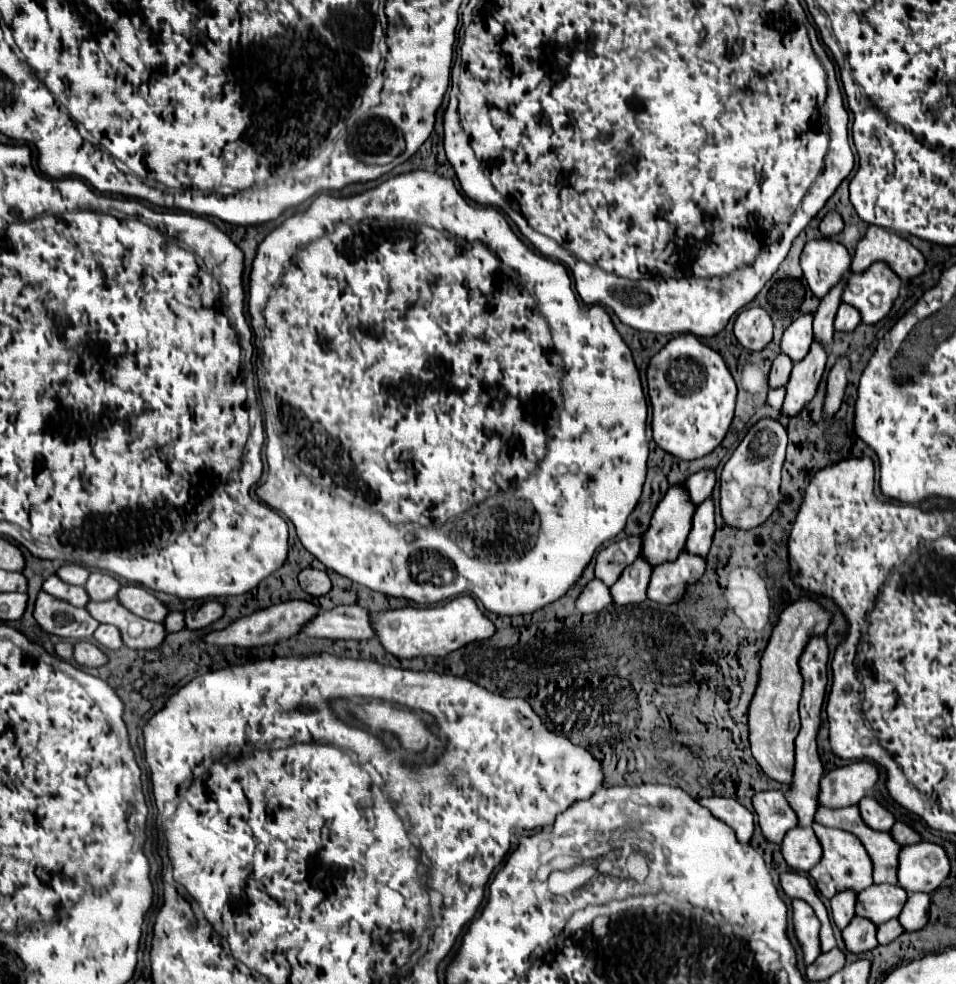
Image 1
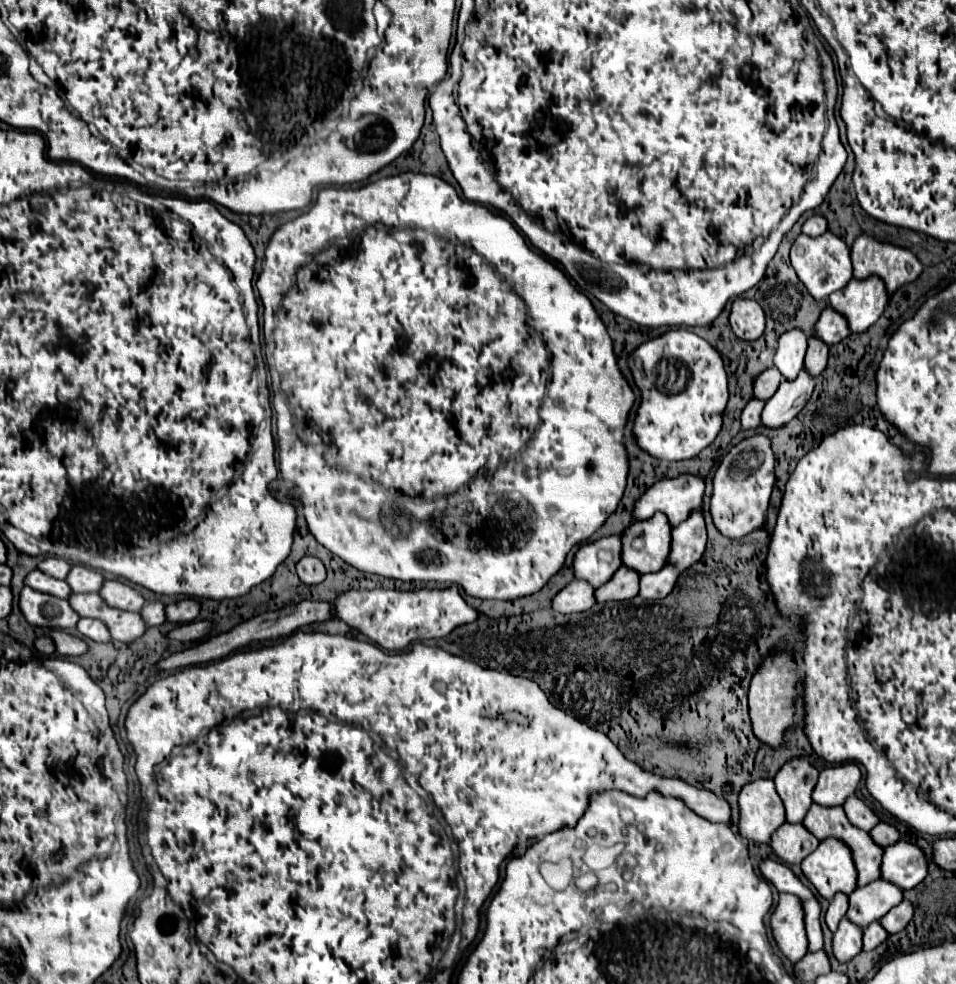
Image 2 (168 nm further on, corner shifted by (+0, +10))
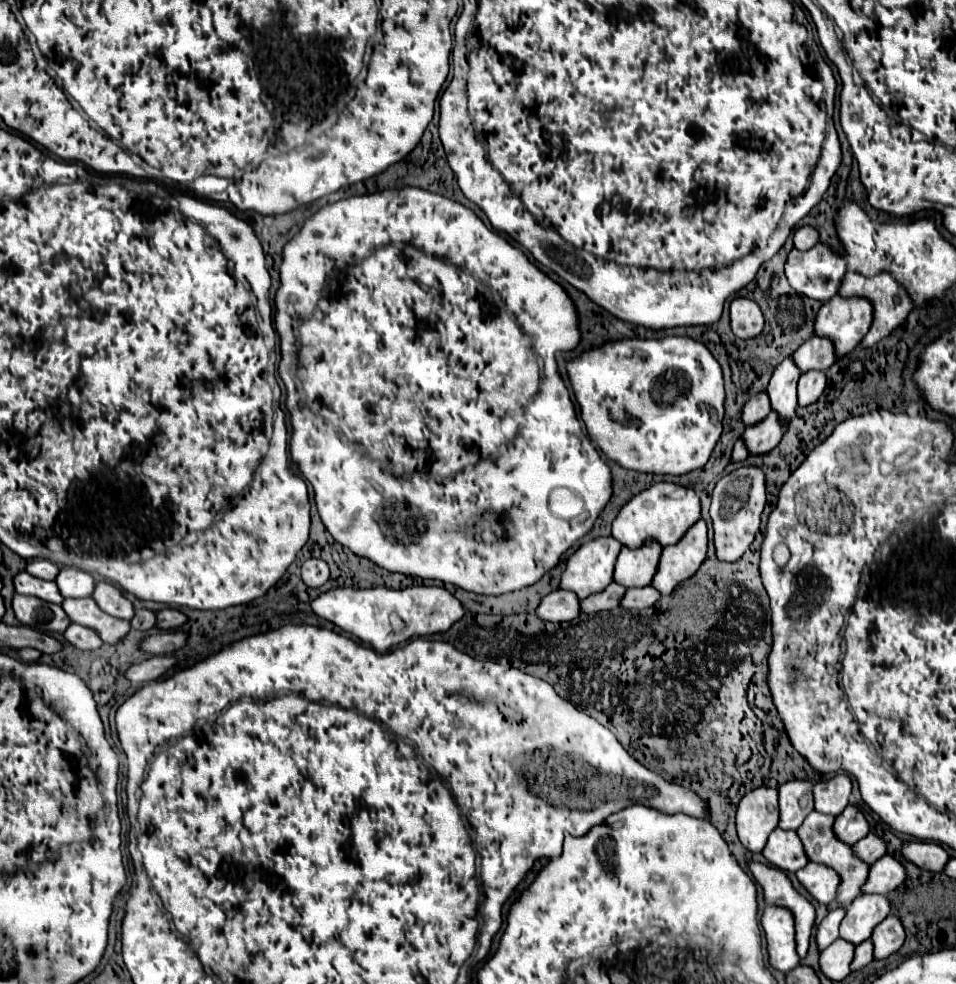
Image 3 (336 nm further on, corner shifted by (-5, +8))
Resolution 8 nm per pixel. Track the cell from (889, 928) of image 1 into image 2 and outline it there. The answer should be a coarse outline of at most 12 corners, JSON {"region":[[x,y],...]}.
{"region":[[876,920],[864,928],[864,950],[880,946],[888,932]]}

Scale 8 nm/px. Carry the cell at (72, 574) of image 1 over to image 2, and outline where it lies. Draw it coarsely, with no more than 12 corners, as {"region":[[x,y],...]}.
{"region":[[46,558],[38,568],[64,580],[72,564],[62,558]]}

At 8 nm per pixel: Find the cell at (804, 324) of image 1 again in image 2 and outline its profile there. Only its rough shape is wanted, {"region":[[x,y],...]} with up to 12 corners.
{"region":[[786,330],[778,340],[774,366],[794,380],[804,366],[806,334]]}

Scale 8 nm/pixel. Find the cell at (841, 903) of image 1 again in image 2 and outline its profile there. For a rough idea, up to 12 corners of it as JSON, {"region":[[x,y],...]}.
{"region":[[842,892],[832,898],[826,924],[836,932],[838,922],[846,916],[848,896]]}

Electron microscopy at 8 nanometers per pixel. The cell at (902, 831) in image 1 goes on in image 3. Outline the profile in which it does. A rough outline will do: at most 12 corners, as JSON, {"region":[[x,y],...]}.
{"region":[[867,834],[853,844],[853,856],[865,864],[877,862],[887,852],[885,842]]}

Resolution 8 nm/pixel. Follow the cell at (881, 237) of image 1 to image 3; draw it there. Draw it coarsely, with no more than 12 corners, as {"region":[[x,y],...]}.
{"region":[[843,276],[841,298],[871,302],[865,350],[899,328],[909,312],[903,286],[891,276]]}

